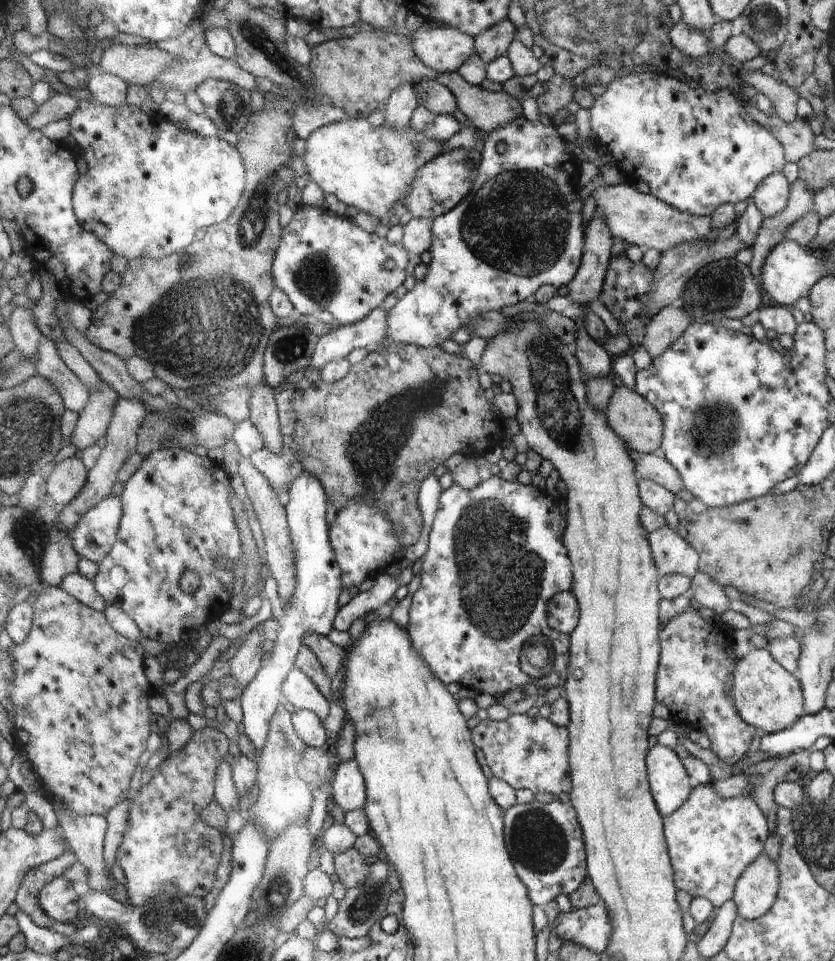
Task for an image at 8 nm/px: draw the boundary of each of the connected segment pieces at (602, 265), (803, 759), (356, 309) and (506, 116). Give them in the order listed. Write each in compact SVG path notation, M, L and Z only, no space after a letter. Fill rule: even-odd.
M594 212L588 221L585 232L586 246L581 265L568 288L574 304L588 307L591 301L599 300L612 256L610 248L613 246L613 237L604 218L598 212Z
M800 750L783 758L769 758L743 772L748 774L752 782L752 790L748 794L763 810L769 830L777 828L778 806L774 800L774 788L782 782L801 783L809 771L810 753L808 750Z
M303 204L294 211L290 224L283 228L282 242L272 264L272 276L275 279L275 288L280 288L288 296L296 314L317 316L322 310L328 310L333 320L344 326L360 322L364 316L382 306L384 298L404 282L406 262L407 252L401 244L390 244L386 237L360 230L350 218L342 218L342 215L330 216L324 214L322 207L310 208ZM388 258L396 262L392 269L384 267Z
M458 71L438 74L435 81L454 94L457 108L476 130L489 133L523 116L522 104L516 97L470 84Z

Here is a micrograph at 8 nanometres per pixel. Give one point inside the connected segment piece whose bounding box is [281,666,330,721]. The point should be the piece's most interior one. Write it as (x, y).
(300, 690)

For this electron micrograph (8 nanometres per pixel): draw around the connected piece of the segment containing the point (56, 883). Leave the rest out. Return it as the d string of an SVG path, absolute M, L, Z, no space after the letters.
M64 877L49 882L40 894L40 902L46 913L61 923L78 923L81 897L74 884Z

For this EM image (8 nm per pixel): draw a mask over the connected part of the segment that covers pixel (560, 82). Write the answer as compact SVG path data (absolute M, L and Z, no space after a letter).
M554 71L552 78L544 83L544 94L536 97L539 113L552 118L560 108L566 108L574 101L575 89L572 80L562 78Z

